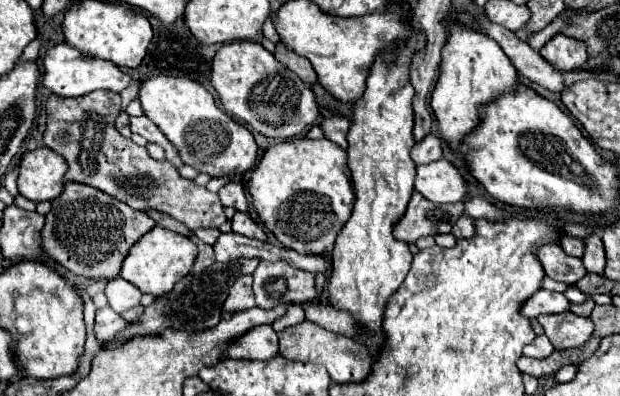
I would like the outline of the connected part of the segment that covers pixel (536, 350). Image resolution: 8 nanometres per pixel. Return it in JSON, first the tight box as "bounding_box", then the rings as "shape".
{"bounding_box":[523,334,553,358],"shape":[[[545,334],[537,336],[531,344],[527,344],[523,348],[523,354],[531,356],[531,358],[545,358],[545,356],[549,356],[549,352],[553,352],[553,344],[549,342],[549,338],[545,338]]]}

